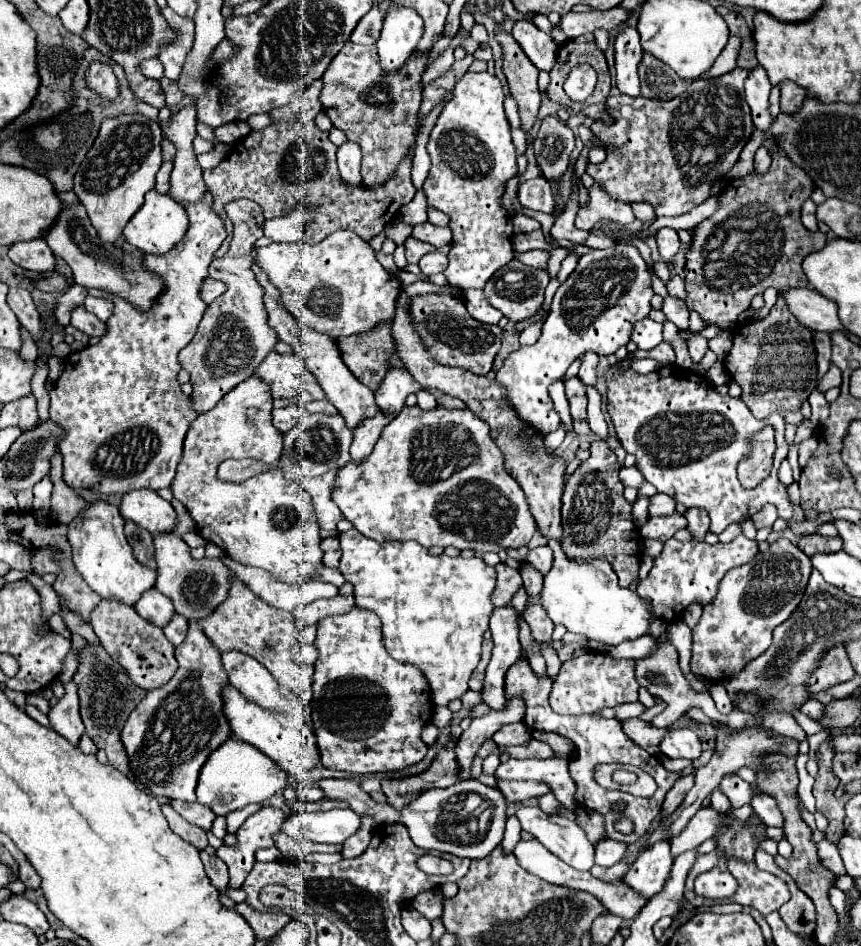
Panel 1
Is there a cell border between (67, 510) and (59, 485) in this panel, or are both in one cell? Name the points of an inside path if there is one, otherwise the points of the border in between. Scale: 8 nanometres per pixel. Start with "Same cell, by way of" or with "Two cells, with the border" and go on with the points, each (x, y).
Same cell, by way of (59, 498)

